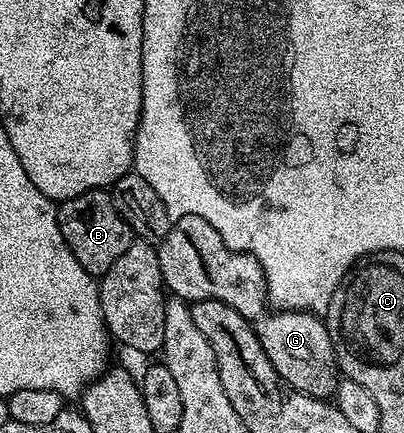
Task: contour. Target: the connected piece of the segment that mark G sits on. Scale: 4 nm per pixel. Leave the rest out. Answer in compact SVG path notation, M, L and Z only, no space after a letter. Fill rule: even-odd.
M198 216L176 217L156 249L161 278L176 299L186 302L218 300L239 310L257 331L259 342L283 383L318 398L329 398L336 393L339 369L330 329L328 332L321 321L324 319L312 312L270 310L265 275L254 256L231 251L219 230Z

